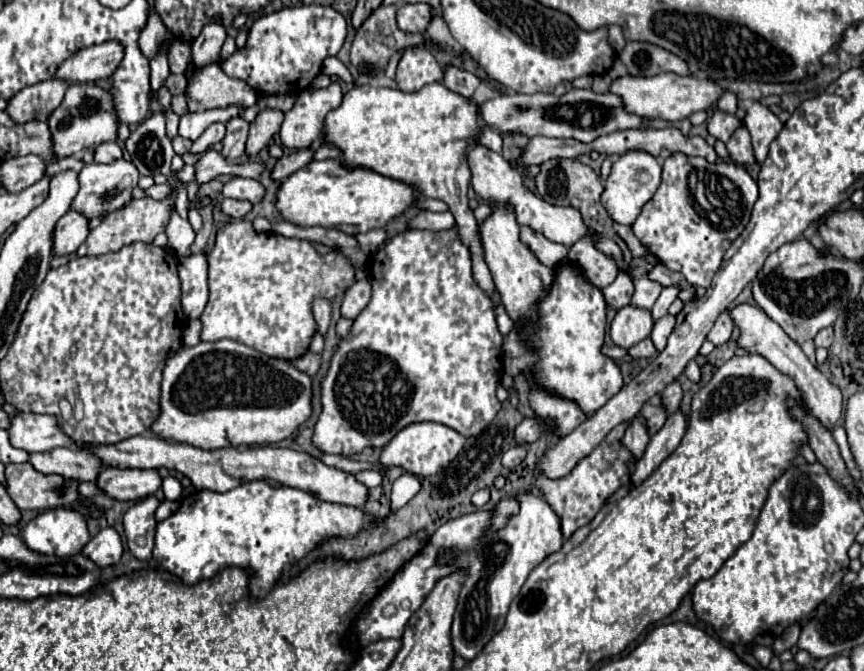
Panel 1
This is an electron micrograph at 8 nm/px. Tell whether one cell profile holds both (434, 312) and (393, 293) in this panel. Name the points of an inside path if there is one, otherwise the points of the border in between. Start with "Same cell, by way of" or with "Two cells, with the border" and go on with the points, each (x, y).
Same cell, by way of (428, 318), (416, 329), (402, 316)

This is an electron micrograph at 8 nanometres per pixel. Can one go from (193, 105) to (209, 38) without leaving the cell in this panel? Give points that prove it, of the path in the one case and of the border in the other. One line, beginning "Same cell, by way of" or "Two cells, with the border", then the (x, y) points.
Two cells, with the border (193, 65), (203, 67), (207, 64), (216, 62)

